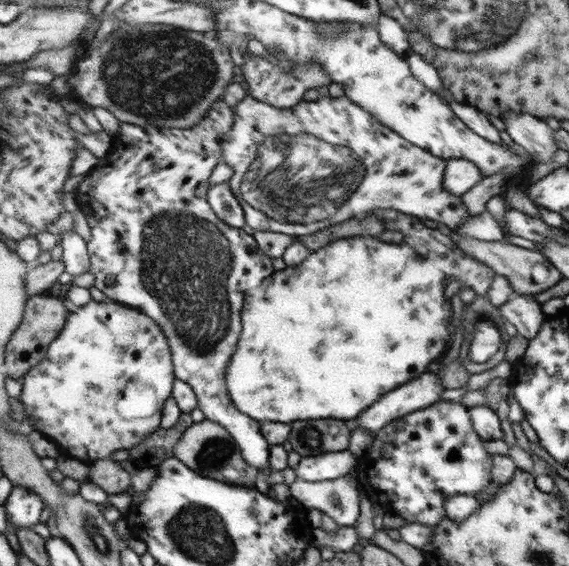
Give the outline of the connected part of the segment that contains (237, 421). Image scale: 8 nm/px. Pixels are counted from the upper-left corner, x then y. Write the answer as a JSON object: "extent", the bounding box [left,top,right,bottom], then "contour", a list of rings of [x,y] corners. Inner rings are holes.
{"extent":[76,98,273,470],"contour":[[[222,98],[215,102],[207,120],[207,122],[212,122],[213,127],[216,129],[213,134],[211,134],[211,128],[207,124],[191,129],[183,129],[176,127],[161,128],[159,126],[141,127],[130,123],[122,123],[121,131],[113,138],[117,152],[105,156],[97,165],[97,168],[86,177],[86,180],[76,191],[81,200],[81,210],[92,227],[92,239],[88,242],[88,247],[92,256],[91,272],[96,277],[96,285],[111,299],[116,299],[120,303],[142,310],[163,327],[174,351],[174,363],[176,364],[178,378],[193,386],[198,394],[201,410],[206,412],[208,418],[218,422],[220,425],[226,426],[231,431],[231,434],[242,446],[243,458],[251,466],[263,470],[270,468],[271,444],[262,430],[262,422],[255,421],[250,415],[243,414],[243,411],[237,408],[234,398],[230,393],[228,373],[230,372],[231,362],[234,360],[234,354],[239,348],[239,342],[243,334],[242,306],[244,303],[244,292],[253,289],[267,277],[270,277],[273,274],[273,266],[271,266],[271,257],[262,252],[253,235],[247,234],[247,232],[243,231],[243,228],[237,228],[225,222],[210,204],[211,176],[213,176],[215,168],[221,164],[221,161],[226,156],[223,138],[225,138],[226,134],[231,133],[231,130],[234,130],[236,113],[237,110],[231,104],[223,102]],[[109,274],[116,276],[117,283],[114,285],[107,285],[105,283]]]}

